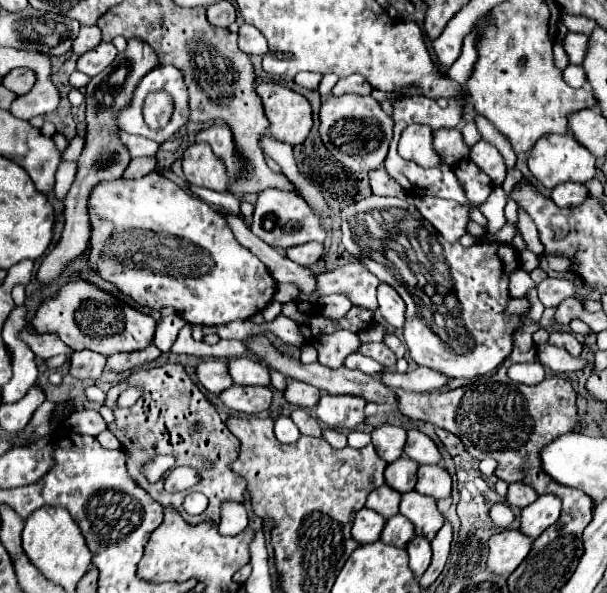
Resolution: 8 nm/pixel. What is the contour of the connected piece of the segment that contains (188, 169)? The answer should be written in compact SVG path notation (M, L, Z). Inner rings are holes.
M193 143L183 153L183 173L193 185L207 187L213 191L227 191L227 171L223 161L213 155L207 143Z

